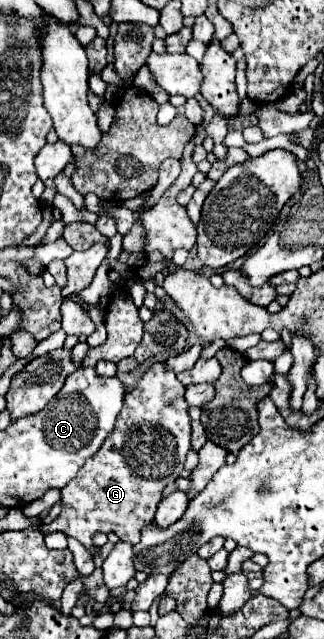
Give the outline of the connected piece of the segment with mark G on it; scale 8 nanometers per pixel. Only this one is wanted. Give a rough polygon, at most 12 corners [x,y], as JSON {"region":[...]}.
{"region":[[165,360],[41,528],[139,542],[191,448]]}

